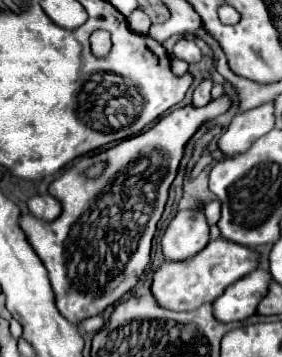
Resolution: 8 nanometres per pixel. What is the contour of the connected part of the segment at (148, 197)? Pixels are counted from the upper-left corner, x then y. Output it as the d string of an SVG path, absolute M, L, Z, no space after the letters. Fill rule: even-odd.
M219 98L203 108L171 110L151 130L117 142L95 156L73 160L49 186L49 192L63 204L61 216L51 222L41 222L31 214L21 216L19 224L49 272L55 304L63 318L77 326L85 318L103 314L107 306L137 284L139 274L149 264L155 226L163 214L185 142L205 120L219 116L227 108L229 100ZM97 160L107 160L107 174L99 180L85 180L83 170Z

